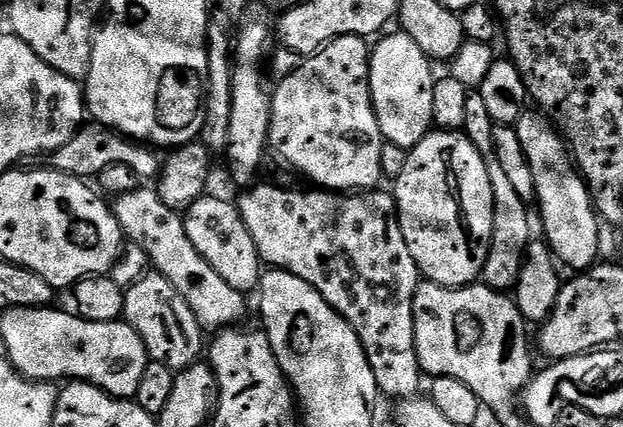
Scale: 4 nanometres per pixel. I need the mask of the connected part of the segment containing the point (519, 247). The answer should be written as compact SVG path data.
M487 116L479 117L468 117L462 132L468 137L470 144L474 144L474 148L478 148L478 152L484 158L484 163L488 165L488 175L494 192L494 228L492 229L490 252L486 256L482 282L483 285L489 286L492 290L512 292L515 291L516 281L522 272L524 258L528 255L528 245L534 240L532 218L528 215L530 206L529 203L522 200L522 196L518 196L517 190L510 185L506 171L502 169L502 163L498 160L498 152L494 148L496 123Z

